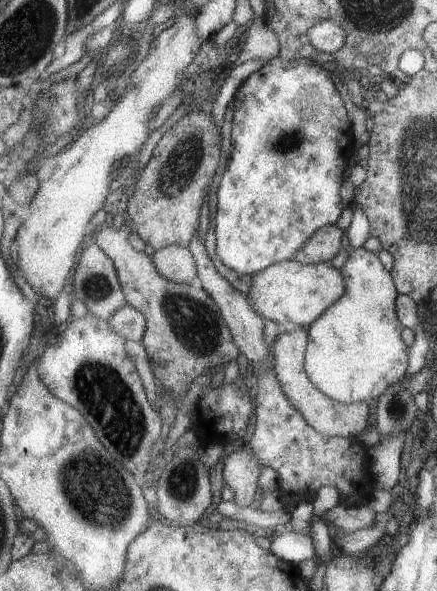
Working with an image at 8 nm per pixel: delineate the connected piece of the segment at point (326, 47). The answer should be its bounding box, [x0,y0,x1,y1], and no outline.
[309,18,347,54]

